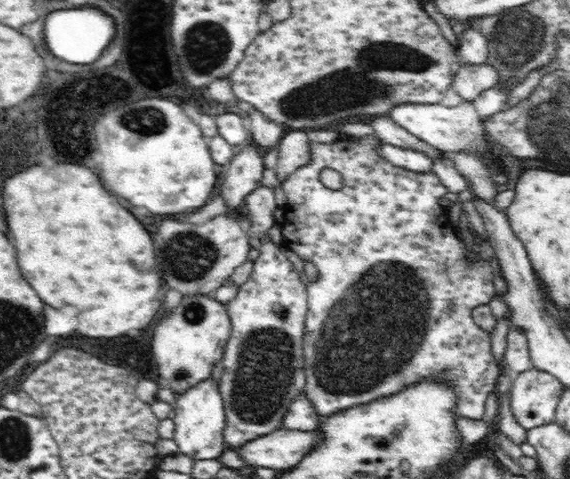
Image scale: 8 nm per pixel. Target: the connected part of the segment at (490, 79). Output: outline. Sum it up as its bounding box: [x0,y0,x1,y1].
[454,63,499,101]

